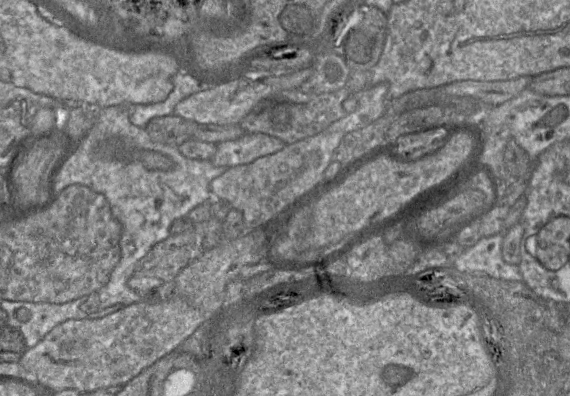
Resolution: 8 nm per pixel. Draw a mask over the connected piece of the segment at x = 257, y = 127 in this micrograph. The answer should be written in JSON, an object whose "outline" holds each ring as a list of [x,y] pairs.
{"outline":[[[346,86],[322,94],[304,93],[300,89],[281,91],[256,106],[238,125],[245,133],[263,133],[292,144],[322,132],[344,117],[347,113],[343,109],[343,102],[351,94]]]}

